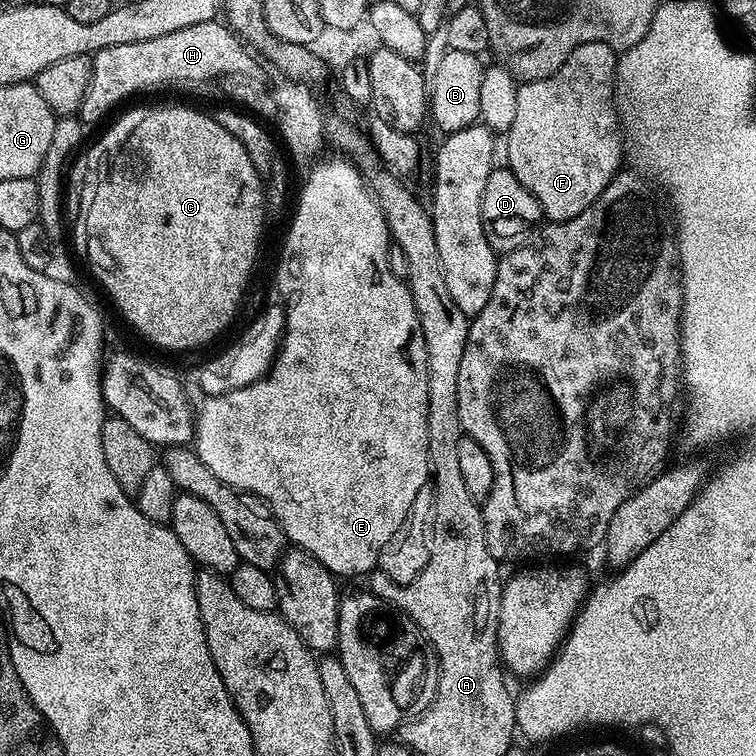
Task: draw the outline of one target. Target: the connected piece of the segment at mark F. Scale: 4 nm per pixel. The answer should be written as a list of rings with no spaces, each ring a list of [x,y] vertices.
[[[586,42],[575,48],[570,58],[566,58],[566,62],[562,62],[554,74],[521,83],[516,89],[514,122],[510,122],[510,130],[506,133],[506,166],[514,178],[518,178],[518,182],[522,182],[530,194],[534,194],[541,213],[549,221],[563,222],[578,218],[578,214],[593,204],[621,171],[620,160],[622,164],[626,153],[616,110],[617,59],[617,49],[606,42]]]

